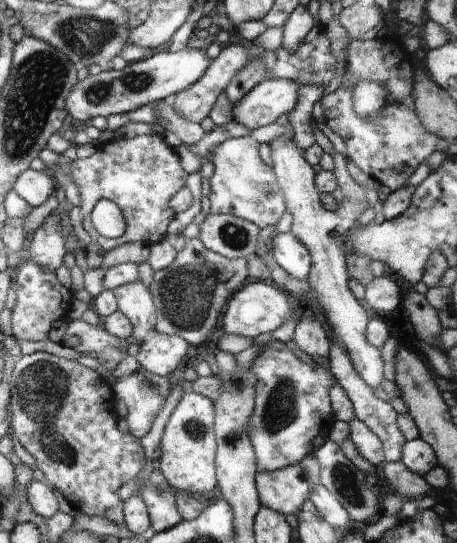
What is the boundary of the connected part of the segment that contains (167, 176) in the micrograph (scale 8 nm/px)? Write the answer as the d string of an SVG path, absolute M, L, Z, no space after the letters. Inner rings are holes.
M159 130L134 138L121 136L104 146L97 146L97 152L89 158L74 160L72 173L72 179L78 185L82 197L84 227L93 241L107 252L128 242L152 246L164 241L168 233L172 233L172 221L176 221L177 213L170 207L170 199L184 187L188 189L189 174L188 169L184 169L184 157L180 157L178 147L166 144L164 134ZM104 199L120 205L126 221L126 229L120 239L104 237L94 225L94 208Z

